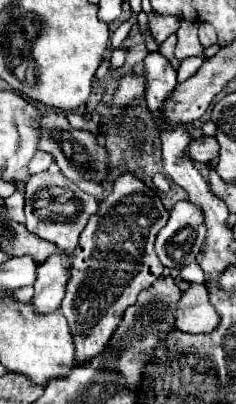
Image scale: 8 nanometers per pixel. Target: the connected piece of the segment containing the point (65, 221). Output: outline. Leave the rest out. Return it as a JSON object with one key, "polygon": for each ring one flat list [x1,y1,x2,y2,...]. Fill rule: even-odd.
{"polygon":[[48,171,32,175,30,181,24,185,24,193,26,193,26,227,34,235,54,243,60,251,74,253,82,229,86,227,90,215,98,211,98,201,92,195,84,193,78,185,70,185,70,181,62,177,62,173,50,175]]}

